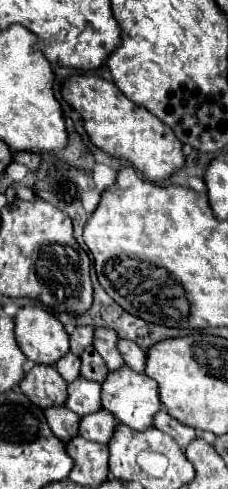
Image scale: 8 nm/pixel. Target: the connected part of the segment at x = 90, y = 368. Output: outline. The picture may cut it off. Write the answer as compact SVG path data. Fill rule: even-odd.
M89 347L83 355L81 355L81 375L89 381L97 381L97 383L103 383L103 379L107 377L107 365L103 363L103 357L93 349Z

